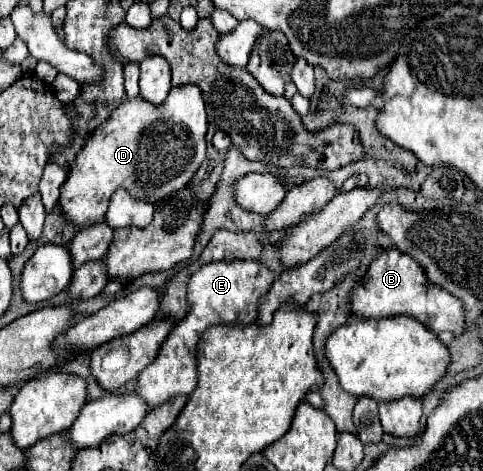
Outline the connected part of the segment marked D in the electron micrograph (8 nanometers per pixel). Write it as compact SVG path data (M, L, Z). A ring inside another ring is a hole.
M193 84L171 88L167 100L157 106L143 100L141 96L137 96L135 100L125 100L111 112L109 120L101 122L93 130L93 134L85 140L81 152L77 154L75 164L69 168L69 176L63 182L59 196L61 216L65 218L65 222L77 228L89 228L89 224L101 224L105 222L109 198L119 188L151 204L161 204L169 200L177 190L185 188L185 184L193 178L193 174L205 160L205 148L207 148L205 132L207 132L205 104L201 90L195 88Z

